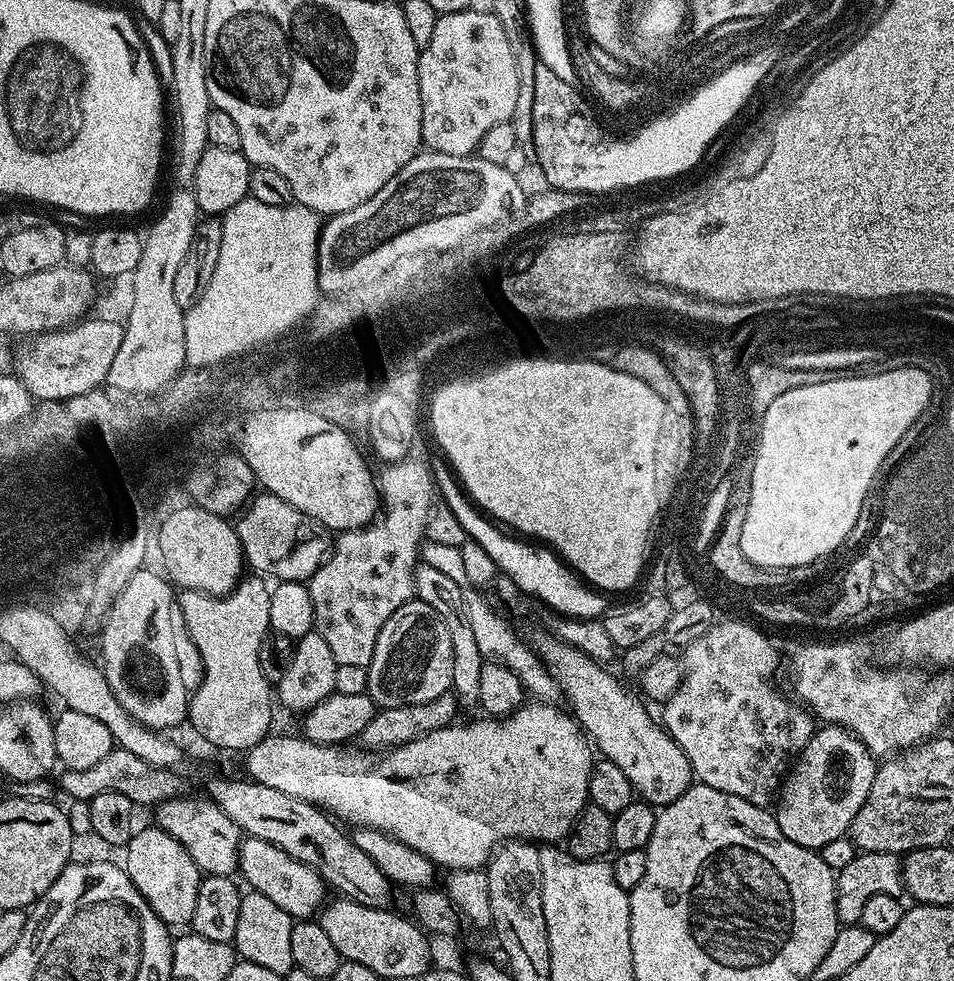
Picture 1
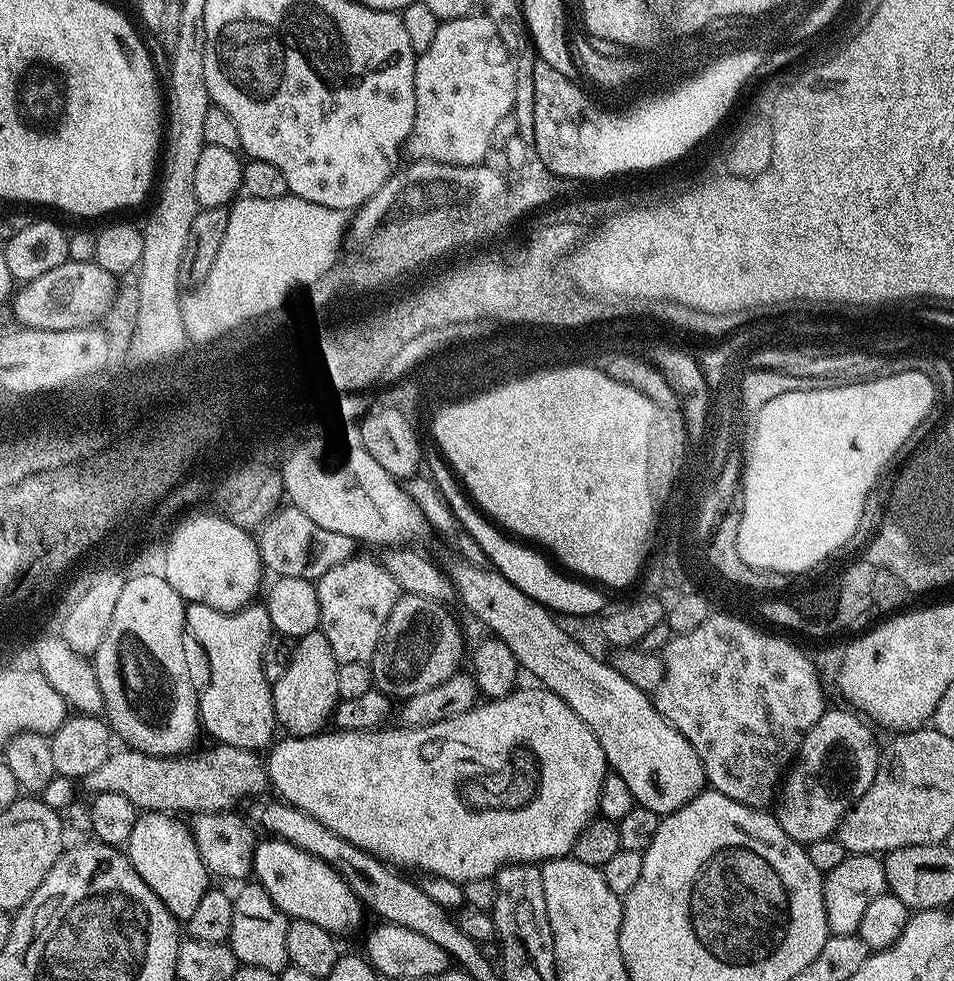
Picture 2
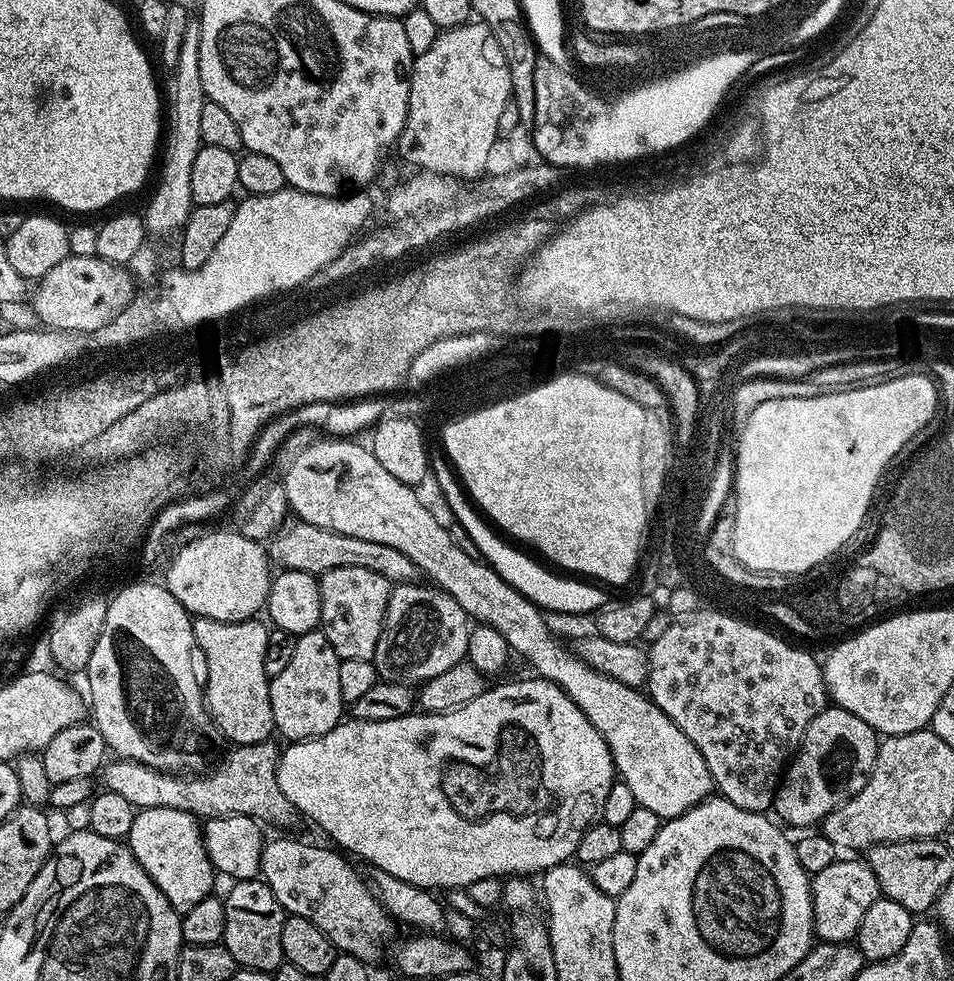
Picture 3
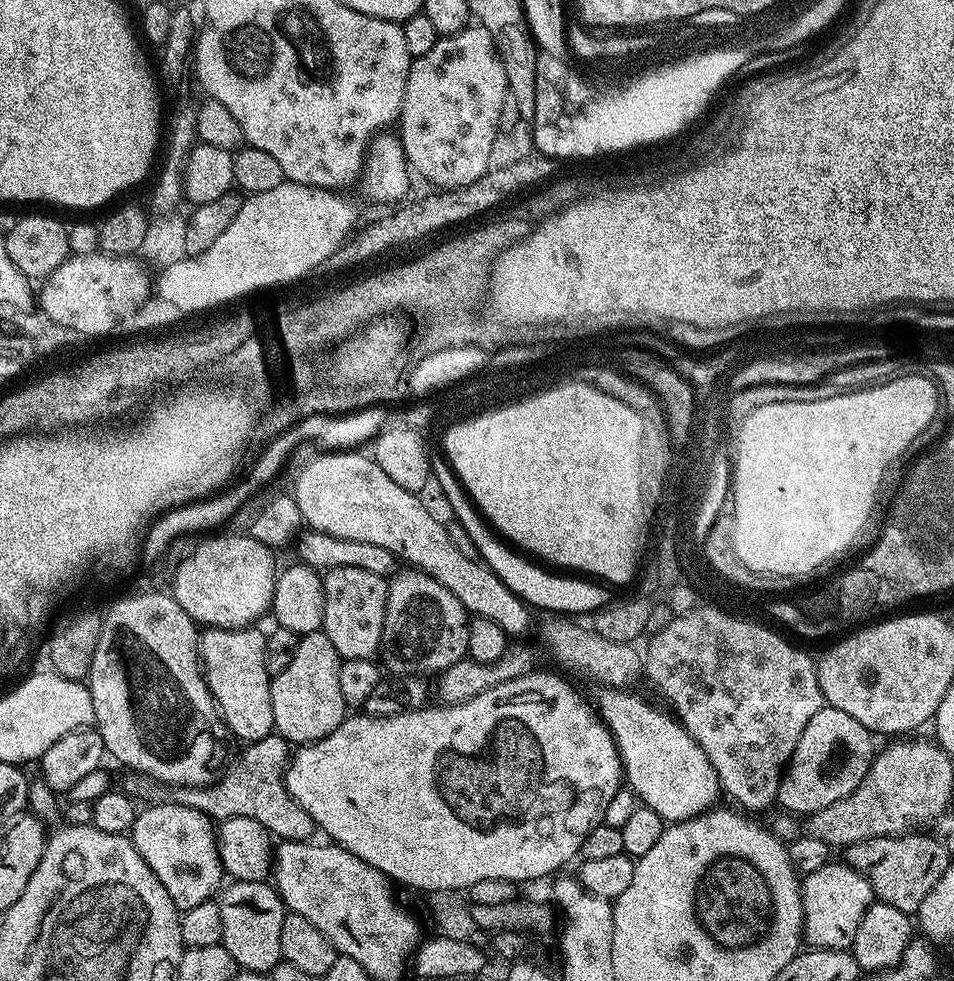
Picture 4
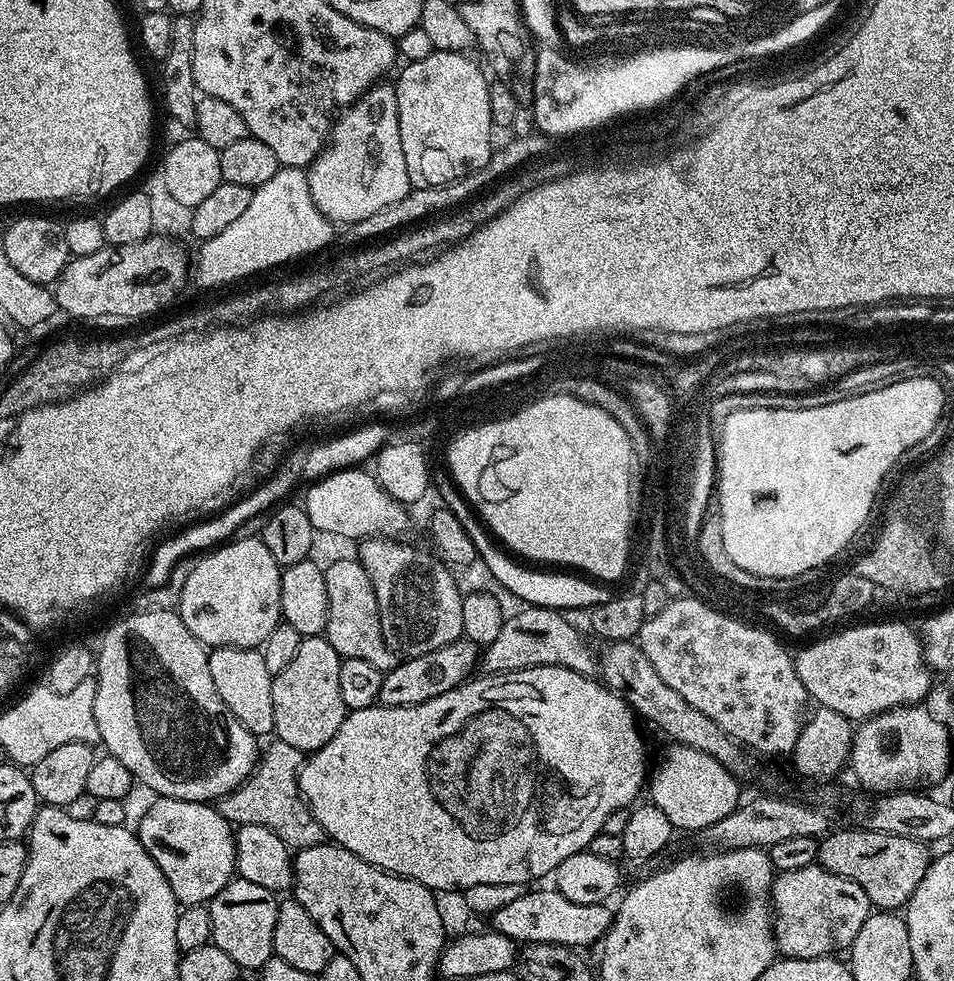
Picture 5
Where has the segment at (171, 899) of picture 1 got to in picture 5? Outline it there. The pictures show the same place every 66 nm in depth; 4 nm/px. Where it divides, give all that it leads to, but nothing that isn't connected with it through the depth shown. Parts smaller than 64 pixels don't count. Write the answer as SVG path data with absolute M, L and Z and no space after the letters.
M169 796L153 799L153 804L144 812L140 820L138 835L142 846L154 858L158 870L166 874L166 882L170 882L170 890L174 890L177 901L181 905L207 905L214 899L218 890L228 885L236 872L236 838L233 825L226 818L222 818L219 807L199 800L179 800Z

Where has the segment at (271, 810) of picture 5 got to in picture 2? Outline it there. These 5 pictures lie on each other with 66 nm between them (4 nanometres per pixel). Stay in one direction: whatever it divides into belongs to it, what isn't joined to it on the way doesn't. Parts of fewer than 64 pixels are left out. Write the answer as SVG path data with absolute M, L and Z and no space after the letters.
M225 744L211 747L205 752L196 750L182 756L151 756L145 752L113 750L98 770L83 777L82 784L92 794L122 794L130 798L138 810L169 814L227 812L235 809L239 800L269 791L268 769L259 751Z

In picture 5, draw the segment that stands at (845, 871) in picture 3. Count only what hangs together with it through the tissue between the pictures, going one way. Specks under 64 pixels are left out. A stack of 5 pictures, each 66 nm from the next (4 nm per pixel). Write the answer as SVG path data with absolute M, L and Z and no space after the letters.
M819 863L806 866L802 870L779 873L772 882L772 910L774 913L774 931L777 949L788 958L814 958L839 953L839 948L847 949L854 942L862 922L871 916L874 909L866 890L850 878L830 874L830 870L821 868Z

